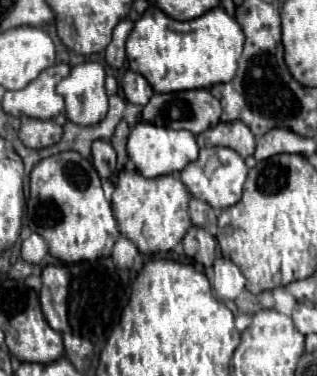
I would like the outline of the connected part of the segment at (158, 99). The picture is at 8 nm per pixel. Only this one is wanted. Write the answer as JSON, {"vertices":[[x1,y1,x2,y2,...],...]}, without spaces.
{"vertices":[[205,88,153,94,141,116,145,122,153,122,155,126,169,126,175,130,183,128,193,134,201,134,201,130,207,130,219,122,221,104]]}

